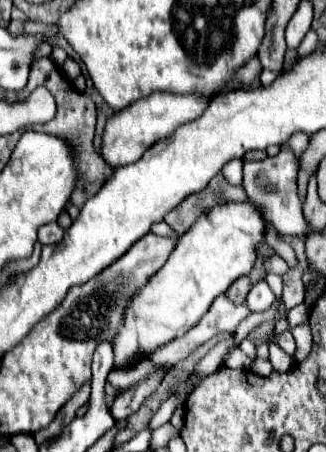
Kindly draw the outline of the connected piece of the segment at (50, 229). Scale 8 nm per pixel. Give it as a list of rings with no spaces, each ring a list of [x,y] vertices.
[[[57,221],[47,223],[47,225],[43,225],[43,227],[39,229],[39,241],[41,241],[43,245],[59,243],[59,241],[63,239],[63,235],[65,235],[65,229],[63,229]]]

